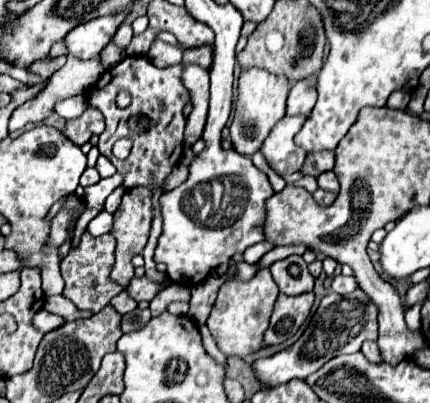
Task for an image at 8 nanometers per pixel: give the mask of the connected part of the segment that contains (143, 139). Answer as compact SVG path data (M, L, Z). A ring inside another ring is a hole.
M197 46L197 48L187 48L183 50L183 64L175 64L169 68L157 68L153 66L153 62L145 56L127 56L123 62L119 62L117 66L109 68L95 84L95 88L89 90L87 100L89 104L93 104L95 108L99 108L105 114L105 130L99 136L99 152L103 156L107 156L113 166L117 168L117 172L123 176L123 188L133 188L133 186L147 186L151 188L151 202L153 202L153 224L151 224L151 234L147 240L147 246L143 250L143 258L145 258L145 270L147 270L147 278L155 280L157 284L165 284L165 274L157 270L157 264L153 260L153 252L157 246L157 238L161 234L161 208L159 208L159 196L163 194L163 182L167 180L167 176L171 174L173 166L179 162L181 152L183 152L183 132L185 132L185 116L183 116L183 108L189 102L189 92L181 80L183 68L187 64L197 64L201 68L209 68L213 60L213 48L211 46ZM119 90L127 90L131 94L131 104L127 108L119 108L117 106L117 94ZM133 114L145 114L151 120L155 120L157 124L153 128L149 128L147 132L141 134L133 134L127 128L127 120ZM121 138L131 138L133 140L133 148L131 154L125 160L119 160L113 156L113 144Z

